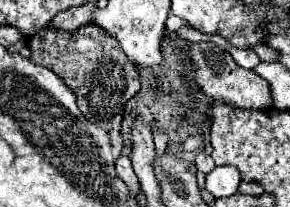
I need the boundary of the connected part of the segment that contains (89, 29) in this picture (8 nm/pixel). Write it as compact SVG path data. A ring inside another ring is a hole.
M89 23L70 34L60 30L40 30L30 38L28 48L32 52L30 60L34 64L46 66L48 70L56 72L76 92L82 114L110 134L112 152L114 158L118 158L124 146L120 132L124 106L140 90L140 74L122 52L118 42L112 36L104 34L104 30L100 30L98 26Z

